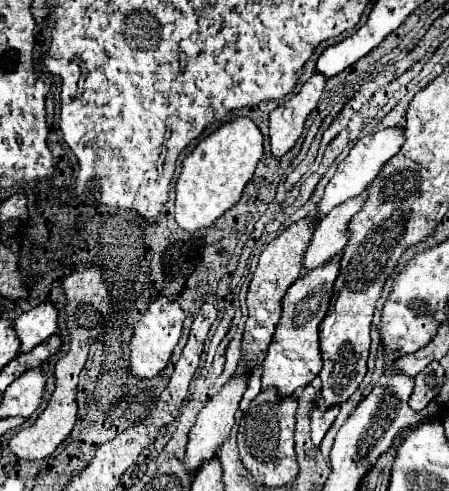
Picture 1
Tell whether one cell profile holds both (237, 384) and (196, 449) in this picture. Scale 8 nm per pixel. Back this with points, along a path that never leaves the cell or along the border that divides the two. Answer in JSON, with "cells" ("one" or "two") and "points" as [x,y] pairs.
{"cells":"one","points":[[212,418]]}

